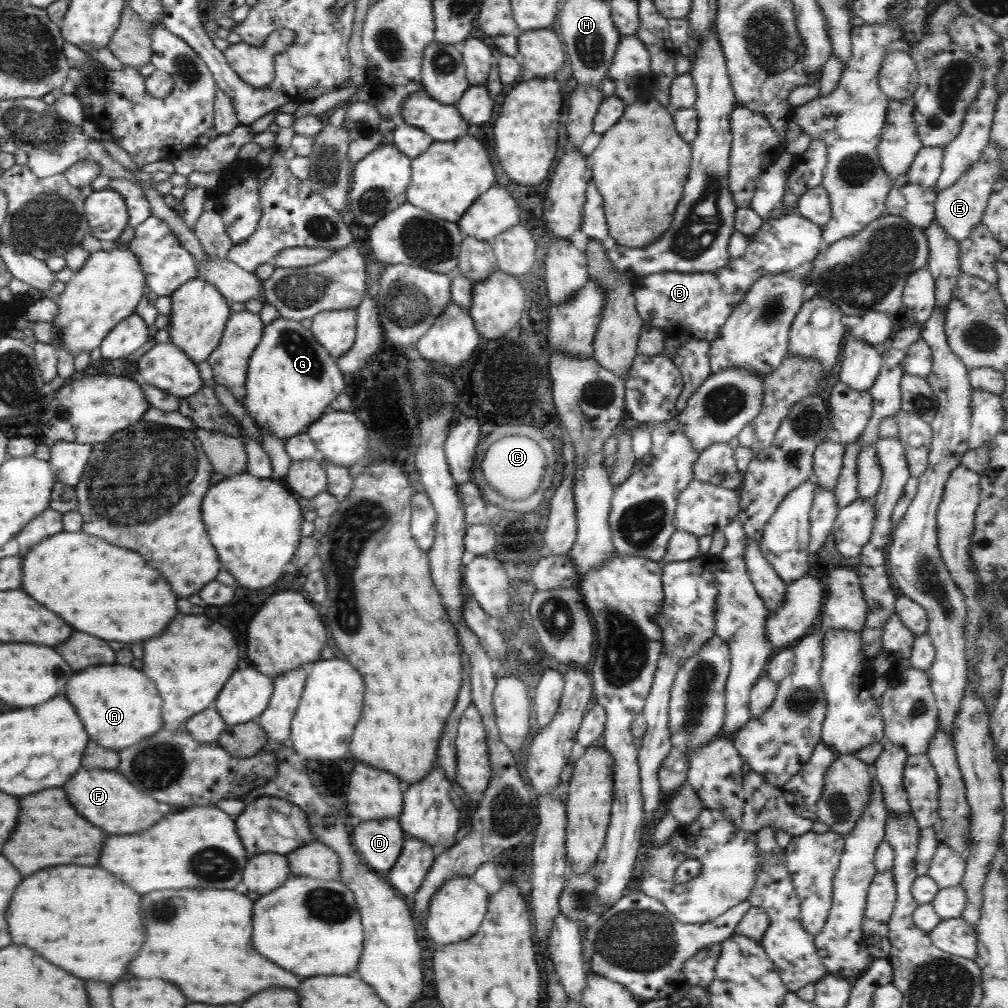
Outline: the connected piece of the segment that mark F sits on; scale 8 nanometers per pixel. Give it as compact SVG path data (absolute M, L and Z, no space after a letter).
M80 768L70 782L64 784L70 804L94 826L112 834L136 834L140 830L152 828L164 814L158 810L158 802L142 792L138 792L124 776L112 770L86 770Z

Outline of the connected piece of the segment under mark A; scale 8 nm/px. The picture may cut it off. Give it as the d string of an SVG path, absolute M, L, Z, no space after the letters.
M94 666L74 674L66 684L66 696L76 706L88 736L112 750L122 751L136 742L163 730L162 698L156 686L142 674L141 670L130 666Z

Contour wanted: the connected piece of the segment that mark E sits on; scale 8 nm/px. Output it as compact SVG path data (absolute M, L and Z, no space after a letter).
M989 141L984 147L982 156L960 177L960 180L954 182L951 187L936 192L936 203L934 203L936 221L944 227L944 231L952 236L952 239L956 239L959 243L968 238L972 230L981 223L992 188L1002 177L1000 154L1002 154L1000 145Z

